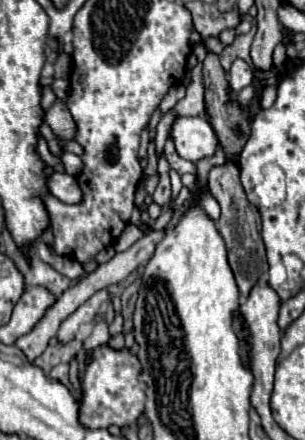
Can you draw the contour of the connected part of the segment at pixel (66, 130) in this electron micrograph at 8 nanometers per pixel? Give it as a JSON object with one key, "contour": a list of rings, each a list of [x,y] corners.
{"contour":[[[56,99],[54,105],[44,113],[44,121],[52,127],[52,131],[64,139],[74,139],[74,121],[64,101]]]}

